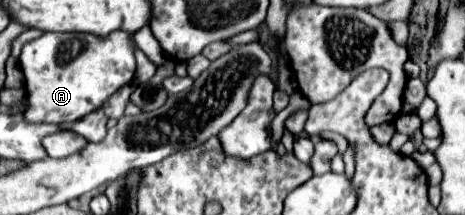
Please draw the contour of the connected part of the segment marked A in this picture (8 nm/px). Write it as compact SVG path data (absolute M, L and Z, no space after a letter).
M120 31L110 33L108 37L92 37L90 33L44 33L42 37L38 37L38 39L30 41L30 43L26 43L26 45L22 47L22 55L20 55L18 61L20 61L20 69L22 69L22 73L24 73L24 79L26 79L26 101L28 101L28 107L26 107L26 111L24 111L24 119L26 119L28 123L58 123L58 125L60 125L60 123L74 123L74 121L86 117L88 113L100 109L102 103L104 103L114 91L118 91L120 87L124 87L126 83L130 83L130 81L134 79L134 69L136 69L134 43L132 43L132 39L130 39L126 33L120 33Z

